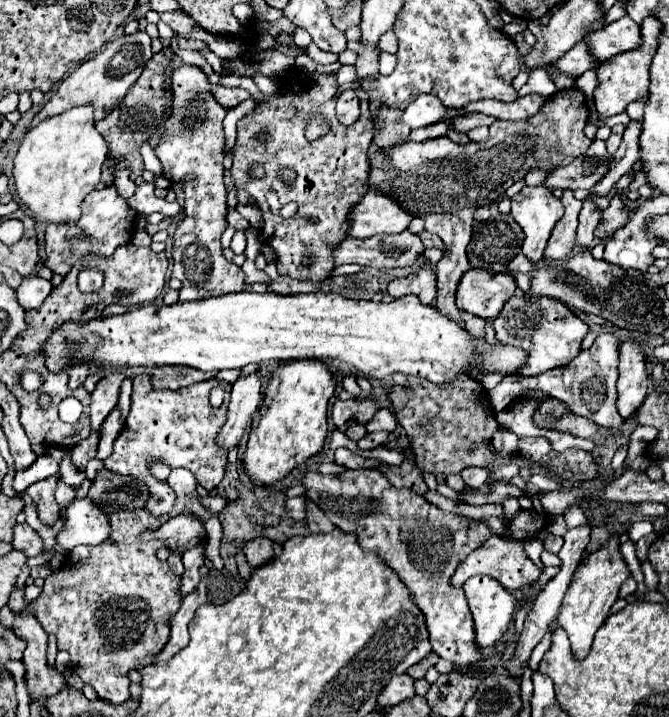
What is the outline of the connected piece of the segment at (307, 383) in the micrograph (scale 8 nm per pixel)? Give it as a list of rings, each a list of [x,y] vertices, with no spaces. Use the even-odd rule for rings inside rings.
[[[323,360],[281,362],[271,374],[265,398],[253,416],[243,464],[253,484],[269,486],[285,478],[297,464],[315,456],[327,438],[327,404],[335,394],[335,376]]]

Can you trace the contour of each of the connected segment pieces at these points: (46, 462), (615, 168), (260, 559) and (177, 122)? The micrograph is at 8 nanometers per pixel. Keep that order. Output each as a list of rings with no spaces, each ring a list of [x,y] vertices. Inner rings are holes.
[[[49,448],[45,454],[41,454],[29,468],[25,470],[19,470],[15,474],[15,480],[13,480],[13,490],[17,492],[23,492],[27,486],[39,482],[39,480],[45,480],[49,476],[57,476],[59,472],[59,462],[63,460],[63,456],[67,454],[69,450],[67,448]]]
[[[641,120],[637,122],[629,122],[625,134],[623,134],[623,142],[619,146],[619,150],[615,152],[615,158],[611,162],[609,172],[605,174],[605,178],[601,182],[597,182],[593,186],[591,192],[599,194],[599,196],[607,196],[611,192],[611,188],[615,186],[615,182],[637,162],[639,158],[639,134],[641,134]]]
[[[257,536],[253,540],[249,540],[243,548],[251,568],[257,568],[265,562],[269,562],[269,558],[275,556],[275,550],[273,550],[273,542],[269,538],[263,538],[263,536]]]
[[[181,64],[171,72],[171,114],[165,122],[165,132],[161,134],[155,156],[163,166],[163,176],[167,180],[181,182],[185,174],[195,174],[195,180],[183,182],[185,190],[185,218],[177,224],[173,236],[173,278],[181,280],[179,300],[203,300],[211,296],[223,296],[229,292],[257,290],[265,292],[267,284],[247,284],[243,270],[227,262],[221,250],[221,234],[227,228],[227,190],[225,190],[225,134],[223,118],[229,108],[221,106],[211,94],[209,76],[191,64]]]

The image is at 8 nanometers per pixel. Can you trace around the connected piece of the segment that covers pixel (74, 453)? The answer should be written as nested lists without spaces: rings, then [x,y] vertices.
[[[91,432],[89,438],[81,440],[75,448],[71,448],[71,462],[77,470],[85,470],[87,462],[95,458],[97,454],[97,442],[99,442],[99,432]]]

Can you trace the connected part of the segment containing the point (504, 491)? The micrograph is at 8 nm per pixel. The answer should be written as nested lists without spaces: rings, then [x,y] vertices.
[[[501,480],[501,482],[489,482],[489,488],[491,490],[485,496],[487,496],[487,502],[491,502],[491,504],[503,504],[507,498],[515,498],[515,500],[519,500],[521,496],[531,498],[531,494],[527,490],[521,490],[521,488],[509,484],[505,480]]]

